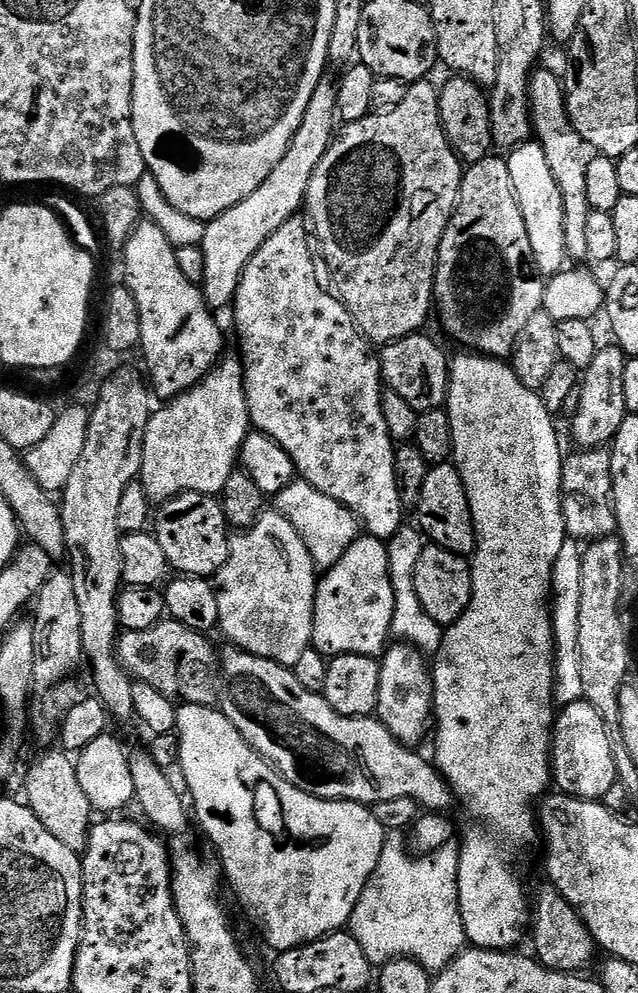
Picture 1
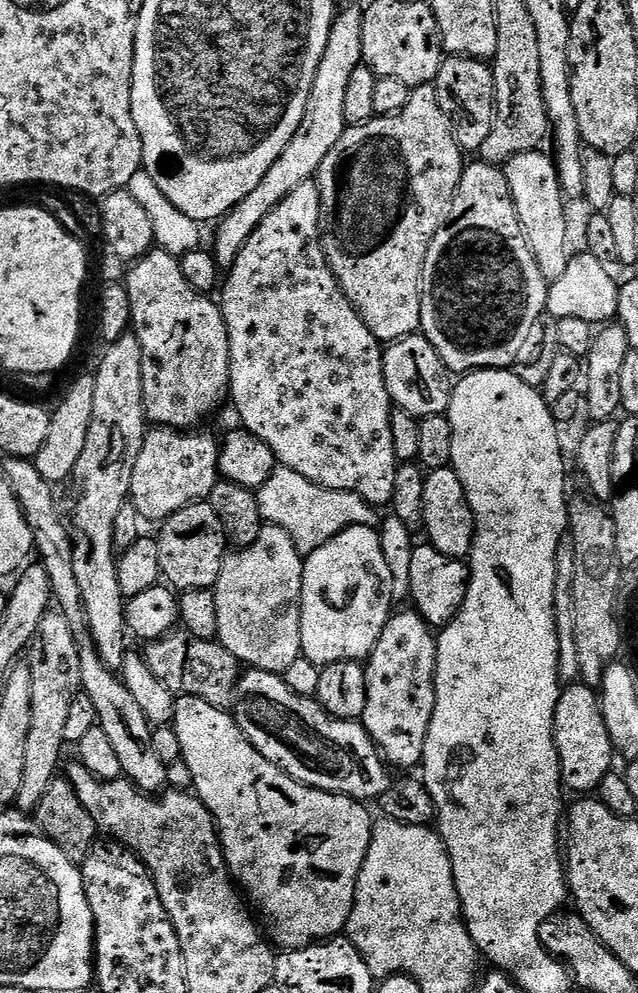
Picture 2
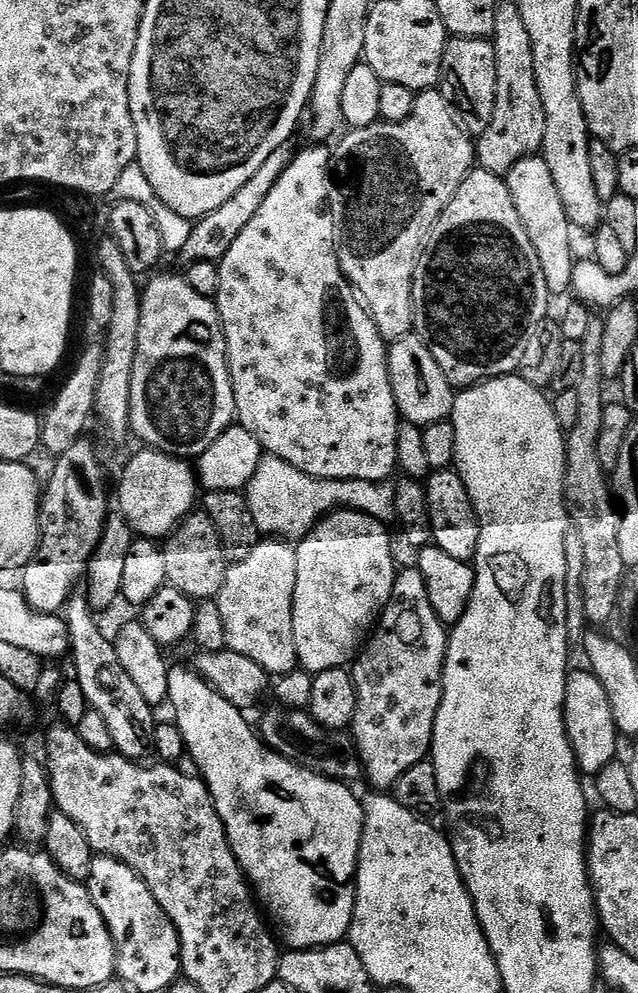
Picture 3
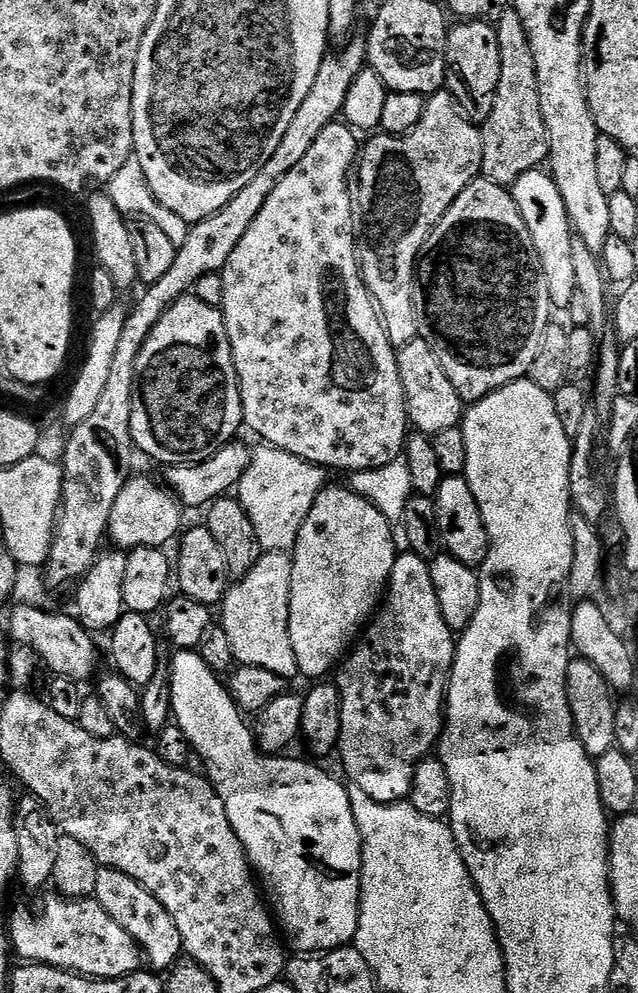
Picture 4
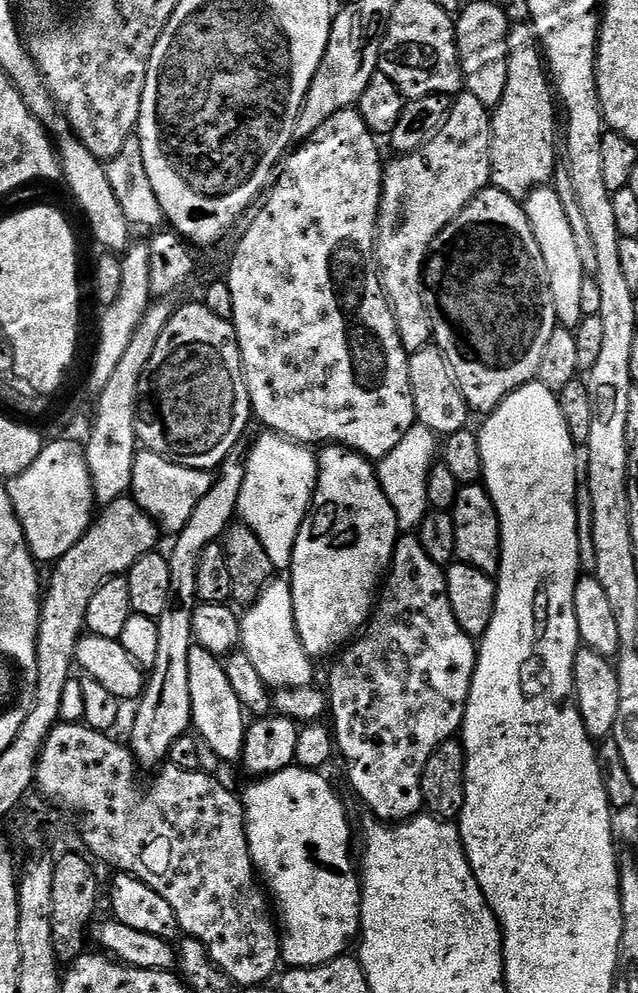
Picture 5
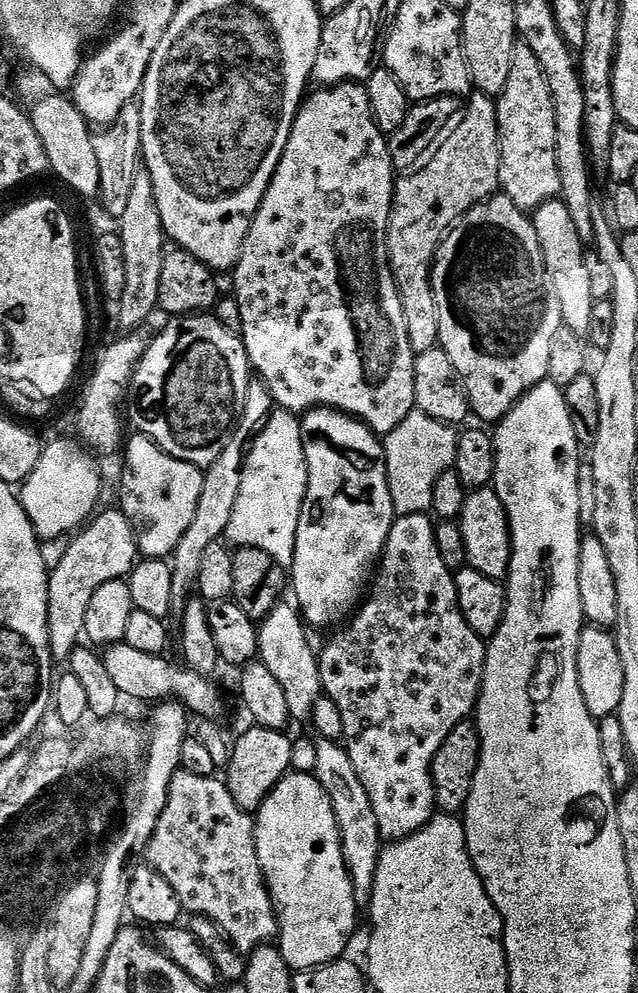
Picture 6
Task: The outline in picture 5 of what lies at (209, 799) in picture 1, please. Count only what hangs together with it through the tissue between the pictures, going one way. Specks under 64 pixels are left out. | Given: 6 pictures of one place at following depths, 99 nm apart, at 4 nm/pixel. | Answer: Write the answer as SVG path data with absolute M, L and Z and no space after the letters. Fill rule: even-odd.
M193 646L190 650L190 702L192 703L192 728L195 735L217 756L224 760L227 756L239 757L244 751L244 733L246 731L246 713L238 702L238 694L230 687L230 678L226 678L226 670L221 657L210 654L210 650L202 650ZM283 768L273 776L252 782L242 792L242 803L252 863L274 901L275 911L276 908L280 911L278 928L282 933L280 955L283 963L288 968L313 968L345 955L360 931L362 880L357 865L356 868L352 865L352 828L348 825L348 812L331 782L324 774L310 768Z

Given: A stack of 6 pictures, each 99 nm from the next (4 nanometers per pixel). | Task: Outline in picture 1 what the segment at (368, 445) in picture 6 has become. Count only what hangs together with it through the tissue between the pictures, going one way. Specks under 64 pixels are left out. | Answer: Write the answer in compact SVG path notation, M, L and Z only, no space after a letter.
M361 535L332 568L319 577L312 615L311 647L317 648L325 658L342 654L379 657L390 640L395 604L396 592L392 589L388 571L385 541Z

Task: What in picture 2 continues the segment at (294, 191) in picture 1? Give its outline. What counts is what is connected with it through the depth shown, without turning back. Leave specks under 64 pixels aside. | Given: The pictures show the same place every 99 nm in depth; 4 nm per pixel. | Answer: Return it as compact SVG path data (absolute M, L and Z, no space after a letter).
M358 7L337 11L336 19L332 22L330 38L326 38L326 50L322 54L322 62L318 62L318 70L314 74L314 82L310 86L310 98L306 98L306 110L302 114L302 122L298 122L298 130L294 130L294 138L282 150L278 162L270 166L266 178L242 198L228 215L219 221L220 229L216 232L216 248L214 255L221 269L232 267L234 258L238 258L240 248L254 234L254 230L276 206L298 186L309 183L319 173L322 162L334 146L338 146L338 138L342 138L346 122L345 99L346 89L353 76L364 64L362 54L362 26L364 25L363 11Z

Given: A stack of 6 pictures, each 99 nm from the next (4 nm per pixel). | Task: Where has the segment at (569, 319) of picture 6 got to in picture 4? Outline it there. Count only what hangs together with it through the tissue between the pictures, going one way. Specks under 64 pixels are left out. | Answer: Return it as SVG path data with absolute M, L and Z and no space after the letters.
M535 168L526 174L522 174L510 186L510 191L530 234L534 238L534 250L538 250L540 261L546 274L546 286L550 286L550 298L553 309L568 308L572 304L572 299L577 299L576 291L576 271L574 270L574 229L570 218L566 214L566 202L562 202L562 194L556 185L551 171Z

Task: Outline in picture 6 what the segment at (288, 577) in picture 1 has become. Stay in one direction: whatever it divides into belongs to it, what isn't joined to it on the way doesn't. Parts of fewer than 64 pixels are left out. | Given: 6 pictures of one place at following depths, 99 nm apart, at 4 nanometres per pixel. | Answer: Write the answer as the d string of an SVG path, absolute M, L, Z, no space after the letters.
M281 602L259 625L259 659L268 667L270 674L278 678L282 690L286 690L286 706L290 706L292 720L311 721L315 704L322 697L320 687L320 661L317 653L312 653L312 644L308 641L306 625L297 609L291 603Z

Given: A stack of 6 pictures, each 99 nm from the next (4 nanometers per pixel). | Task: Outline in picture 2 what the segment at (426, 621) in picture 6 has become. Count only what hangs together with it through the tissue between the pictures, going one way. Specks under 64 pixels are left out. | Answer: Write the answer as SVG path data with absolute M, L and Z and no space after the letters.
M415 610L409 612L397 611L386 622L386 626L382 630L382 638L378 638L378 646L374 646L374 650L368 656L364 673L366 674L366 710L362 717L364 729L370 734L370 738L380 749L381 756L393 769L408 768L404 770L412 770L412 767L419 765L424 759L424 747L426 746L426 734L430 730L430 718L434 718L434 702L436 701L436 642L437 637L434 635L430 625L420 617L420 613Z

